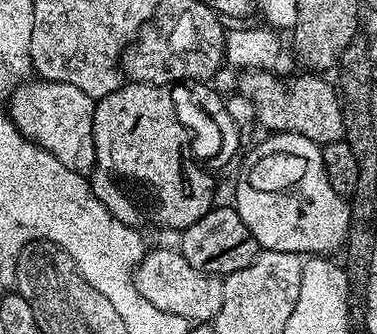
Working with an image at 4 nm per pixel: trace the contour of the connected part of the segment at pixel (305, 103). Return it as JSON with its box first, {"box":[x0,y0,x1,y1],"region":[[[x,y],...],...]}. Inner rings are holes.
{"box":[238,69,344,147],"region":[[[256,69],[242,74],[238,92],[248,97],[255,105],[258,124],[271,133],[300,133],[305,139],[322,147],[334,141],[344,140],[342,105],[336,86],[326,81],[323,75],[303,75],[292,81],[274,77],[274,72]]]}

